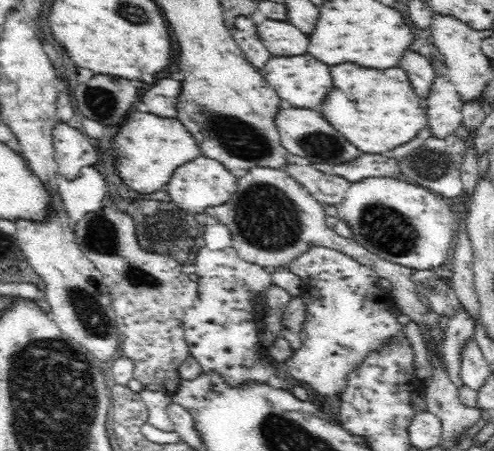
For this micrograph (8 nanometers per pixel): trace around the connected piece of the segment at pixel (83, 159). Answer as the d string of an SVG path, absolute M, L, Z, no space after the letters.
M58 122L52 140L54 140L54 159L58 175L67 180L76 180L80 178L80 169L83 166L98 166L96 162L100 162L100 154L93 140L81 130Z

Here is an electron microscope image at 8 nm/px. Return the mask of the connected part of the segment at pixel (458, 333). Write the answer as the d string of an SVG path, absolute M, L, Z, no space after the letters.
M458 304L455 306L454 314L448 317L447 328L443 334L441 346L443 364L447 369L449 379L462 388L464 385L459 378L459 352L463 342L475 333L476 319L470 315L468 309Z

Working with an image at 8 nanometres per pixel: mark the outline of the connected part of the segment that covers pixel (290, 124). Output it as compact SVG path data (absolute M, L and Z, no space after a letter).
M284 105L276 109L274 125L279 133L279 145L290 155L306 158L310 162L334 165L362 156L362 152L352 147L352 144L347 143L342 135L330 127L318 110Z

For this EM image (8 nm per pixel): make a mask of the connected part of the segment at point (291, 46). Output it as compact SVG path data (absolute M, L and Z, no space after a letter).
M254 17L255 32L274 56L307 54L308 36L287 21Z

